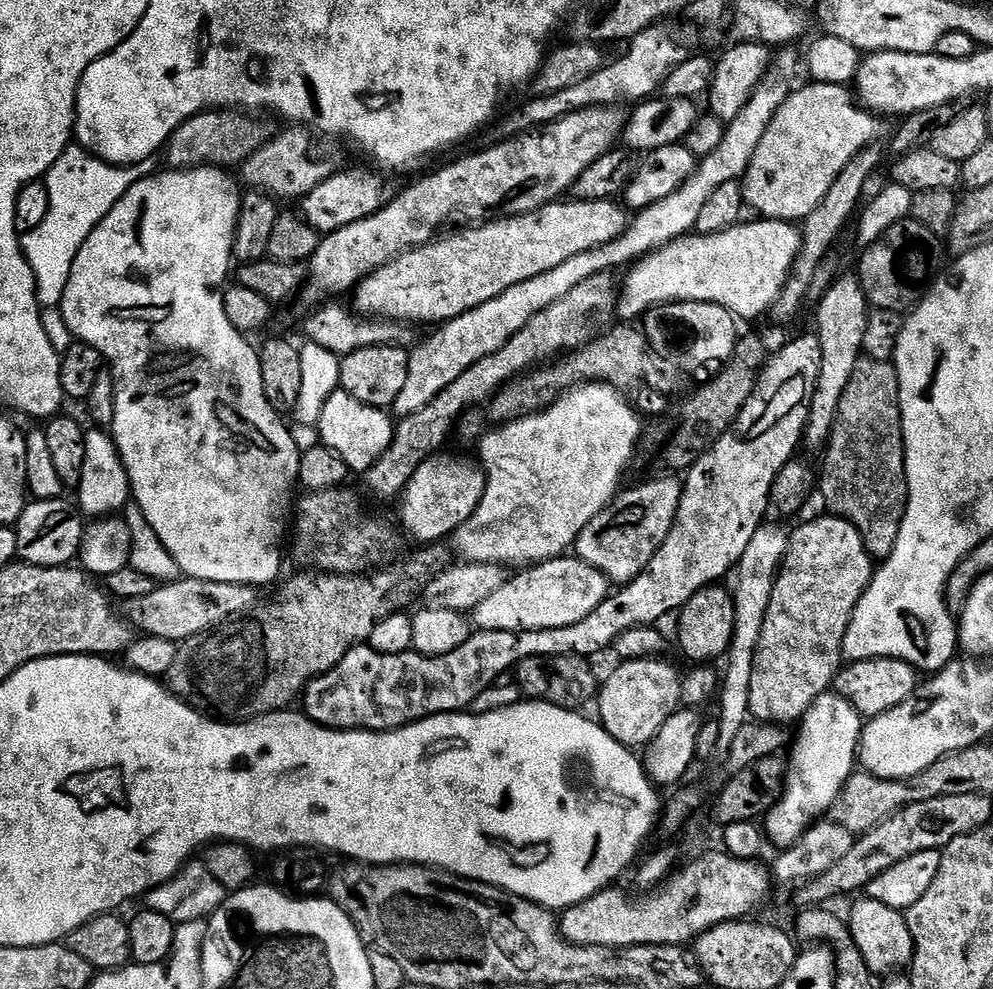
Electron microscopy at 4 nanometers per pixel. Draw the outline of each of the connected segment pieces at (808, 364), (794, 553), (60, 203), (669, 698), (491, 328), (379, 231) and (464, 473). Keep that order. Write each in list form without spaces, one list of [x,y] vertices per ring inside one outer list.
[[[815,334],[800,336],[797,340],[790,341],[777,356],[775,353],[769,359],[768,363],[764,366],[763,372],[760,374],[759,382],[754,386],[754,394],[750,394],[746,406],[742,406],[742,410],[738,414],[738,418],[733,422],[732,428],[726,430],[726,434],[722,434],[722,438],[718,438],[718,442],[714,442],[714,446],[707,454],[702,458],[698,458],[698,462],[687,469],[685,476],[688,477],[683,477],[682,480],[680,509],[676,515],[676,521],[672,523],[672,529],[666,538],[666,542],[662,542],[662,546],[654,554],[654,558],[648,563],[644,572],[635,576],[634,579],[629,580],[627,584],[617,587],[594,611],[586,614],[586,618],[582,618],[582,622],[574,622],[574,626],[558,626],[554,630],[530,630],[529,632],[507,632],[506,630],[481,632],[476,630],[473,631],[472,637],[469,640],[462,642],[462,646],[458,646],[458,650],[454,650],[450,654],[442,654],[441,656],[424,656],[415,650],[409,650],[402,654],[382,654],[378,650],[374,650],[371,644],[361,642],[344,655],[342,662],[338,662],[338,666],[334,666],[325,676],[314,678],[308,683],[308,687],[302,693],[302,704],[304,700],[304,708],[302,708],[303,715],[307,716],[309,720],[313,720],[316,724],[321,724],[324,728],[335,728],[346,732],[392,732],[396,728],[405,728],[408,724],[424,720],[427,716],[441,716],[447,712],[462,712],[468,710],[471,703],[474,702],[474,698],[478,698],[483,691],[495,685],[496,679],[500,674],[503,672],[512,672],[516,665],[522,663],[526,658],[534,658],[535,656],[582,656],[585,658],[593,658],[592,656],[606,651],[607,648],[609,651],[615,645],[618,637],[626,634],[626,630],[634,630],[641,626],[659,625],[661,623],[659,620],[663,616],[670,615],[672,611],[673,615],[677,610],[683,608],[686,602],[690,602],[690,598],[694,598],[694,594],[698,590],[708,587],[709,584],[723,581],[723,576],[728,571],[731,573],[739,565],[742,554],[746,554],[746,546],[750,546],[750,538],[754,538],[754,534],[760,528],[761,524],[765,523],[768,515],[768,499],[770,498],[770,490],[774,486],[774,478],[778,478],[782,466],[786,466],[789,460],[797,455],[796,447],[802,444],[804,440],[804,429],[808,426],[808,411],[812,405],[812,395],[818,382],[821,362],[822,346],[820,345],[819,336]]]
[[[823,515],[791,533],[788,555],[776,578],[766,622],[762,626],[754,674],[750,674],[750,713],[766,724],[788,726],[791,720],[803,720],[812,703],[833,687],[836,673],[842,667],[846,630],[874,575],[872,555],[866,550],[855,526],[839,516]]]
[[[70,146],[54,162],[54,166],[48,171],[46,183],[50,194],[50,209],[47,210],[46,218],[42,220],[41,226],[21,235],[21,248],[24,256],[30,262],[31,270],[35,274],[36,299],[43,309],[57,309],[65,294],[66,282],[69,281],[70,270],[78,250],[90,238],[90,234],[114,210],[114,206],[130,190],[130,186],[137,184],[139,180],[153,175],[158,165],[155,159],[143,160],[141,164],[121,166],[119,164],[108,164],[96,156],[91,156],[86,149],[79,146]]]
[[[664,658],[650,660],[625,660],[608,677],[603,677],[598,688],[600,704],[599,723],[629,750],[640,750],[662,730],[666,718],[681,707],[680,688],[682,672]]]
[[[788,46],[775,53],[772,67],[762,78],[758,90],[754,92],[750,102],[728,123],[726,138],[714,154],[703,157],[696,165],[696,172],[683,184],[670,198],[662,198],[662,202],[654,202],[650,206],[639,209],[631,217],[626,231],[608,242],[606,246],[598,246],[594,250],[586,250],[586,254],[574,254],[562,266],[554,266],[554,270],[546,270],[546,274],[538,274],[538,278],[530,278],[526,282],[518,282],[518,286],[510,286],[498,298],[490,298],[490,302],[482,302],[474,310],[462,314],[458,318],[449,320],[437,327],[433,336],[419,341],[411,349],[408,358],[408,373],[406,374],[406,387],[402,394],[398,394],[394,405],[397,417],[403,418],[422,410],[426,402],[438,398],[454,378],[458,378],[474,362],[482,362],[486,354],[494,354],[494,350],[502,350],[534,314],[542,314],[554,302],[562,302],[574,286],[582,286],[586,278],[603,276],[611,273],[611,268],[632,266],[641,256],[648,256],[657,252],[662,246],[679,240],[681,236],[689,235],[698,222],[698,213],[704,209],[706,201],[714,195],[718,186],[726,186],[726,182],[740,180],[745,170],[750,166],[750,158],[754,158],[754,150],[758,150],[758,142],[762,142],[762,134],[766,134],[766,126],[778,114],[778,106],[786,102],[786,98],[794,91],[792,79],[796,76],[796,67],[801,67],[802,60],[796,57],[795,47]]]
[[[602,106],[578,110],[552,124],[545,124],[543,128],[501,139],[501,144],[496,144],[485,152],[476,152],[473,156],[464,156],[461,160],[414,181],[405,192],[397,191],[392,199],[374,214],[358,222],[350,222],[350,226],[342,226],[342,230],[321,235],[318,250],[314,250],[306,268],[302,297],[304,296],[306,303],[312,303],[312,306],[329,298],[343,297],[340,296],[343,292],[351,293],[356,285],[363,282],[374,270],[398,259],[403,252],[432,243],[441,233],[453,226],[475,226],[505,216],[525,216],[531,212],[539,212],[547,204],[557,203],[563,197],[560,196],[563,192],[564,195],[571,193],[574,182],[578,182],[579,176],[590,166],[594,166],[594,162],[598,162],[602,154],[613,151],[621,143],[626,116],[620,112],[623,111],[619,107]]]
[[[441,450],[434,456],[428,456],[418,470],[414,470],[414,478],[408,480],[402,493],[404,505],[400,508],[400,520],[404,528],[417,541],[420,546],[427,546],[443,541],[457,532],[468,519],[475,514],[482,502],[482,496],[486,494],[486,482],[488,475],[484,472],[484,465],[479,459],[468,456],[451,456],[448,450]]]

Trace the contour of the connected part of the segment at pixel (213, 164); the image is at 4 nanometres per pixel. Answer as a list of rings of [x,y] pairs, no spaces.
[[[213,110],[199,112],[174,130],[166,145],[169,169],[177,168],[222,168],[243,165],[258,149],[273,136],[278,128],[268,118],[257,118],[243,110]]]

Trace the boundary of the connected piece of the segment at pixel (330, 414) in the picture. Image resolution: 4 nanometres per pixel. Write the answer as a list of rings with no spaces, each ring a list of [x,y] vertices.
[[[337,390],[334,394],[330,394],[330,398],[326,398],[326,406],[322,406],[318,425],[319,443],[323,447],[337,452],[342,458],[342,462],[346,462],[349,473],[367,473],[368,469],[374,467],[378,462],[378,458],[382,458],[382,454],[386,454],[392,441],[394,420],[391,415],[389,415],[390,417],[388,415],[389,413],[385,409],[366,406],[362,402],[358,402],[358,398],[354,398],[342,390]]]

